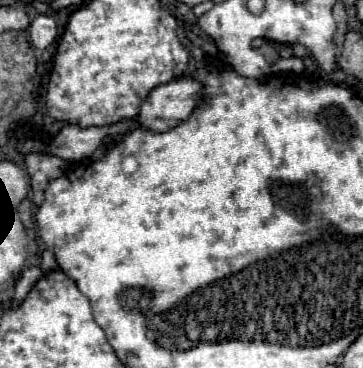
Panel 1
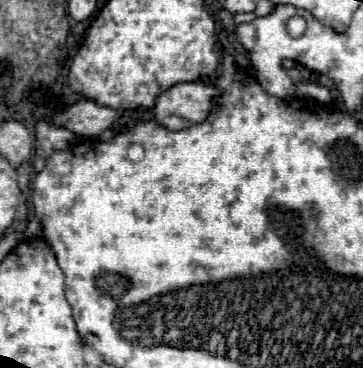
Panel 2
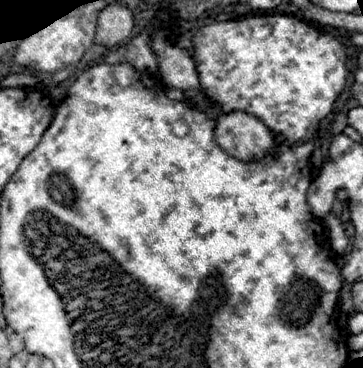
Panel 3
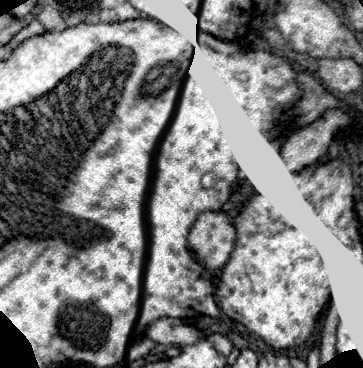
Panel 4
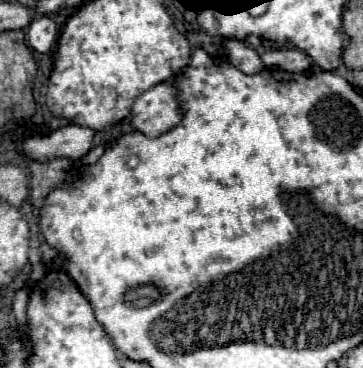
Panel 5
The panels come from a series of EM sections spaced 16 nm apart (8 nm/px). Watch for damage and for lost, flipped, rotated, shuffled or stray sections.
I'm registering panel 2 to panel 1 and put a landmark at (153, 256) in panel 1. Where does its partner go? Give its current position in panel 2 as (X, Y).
(137, 247)

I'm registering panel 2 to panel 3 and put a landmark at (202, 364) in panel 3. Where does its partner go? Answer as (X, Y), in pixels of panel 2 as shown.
(338, 276)

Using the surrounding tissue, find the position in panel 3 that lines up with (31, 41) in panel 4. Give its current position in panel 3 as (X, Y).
(8, 314)

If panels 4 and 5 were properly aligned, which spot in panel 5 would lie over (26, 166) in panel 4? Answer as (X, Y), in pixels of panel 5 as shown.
(295, 286)

